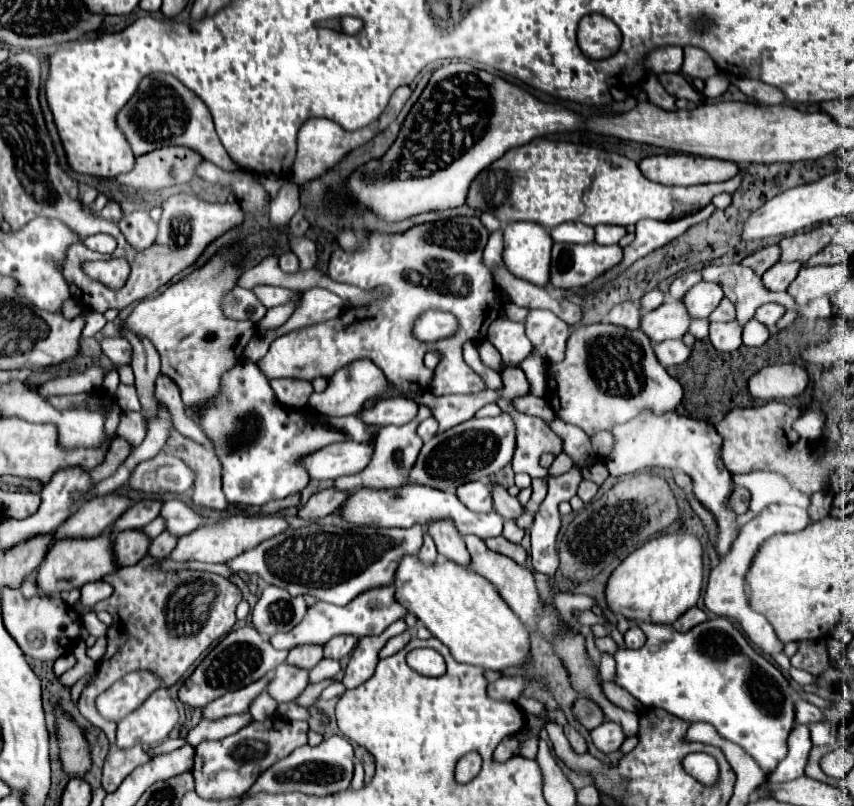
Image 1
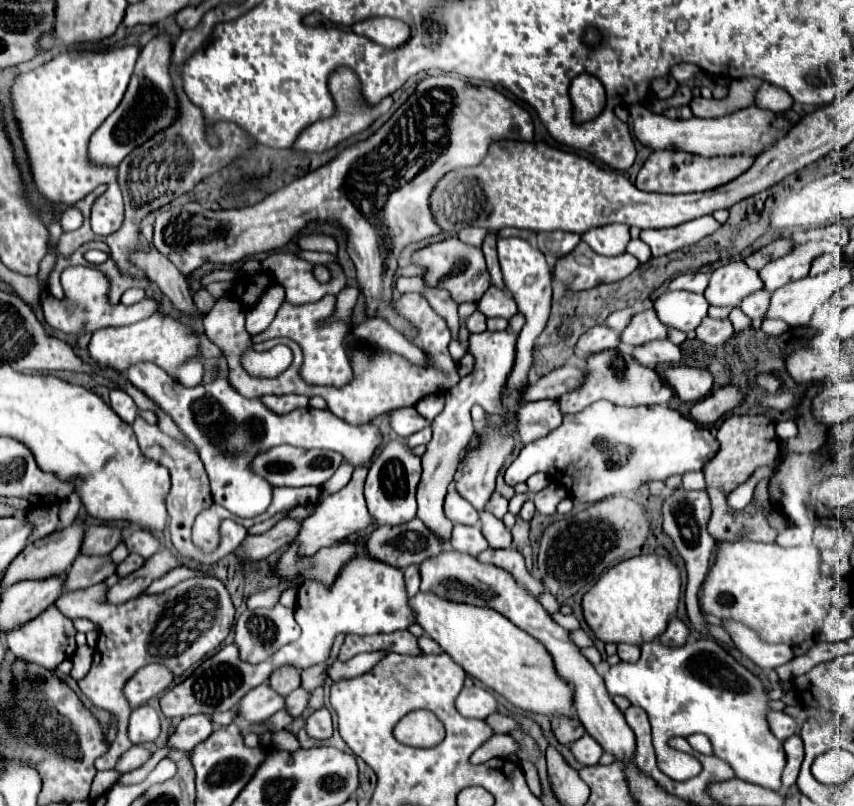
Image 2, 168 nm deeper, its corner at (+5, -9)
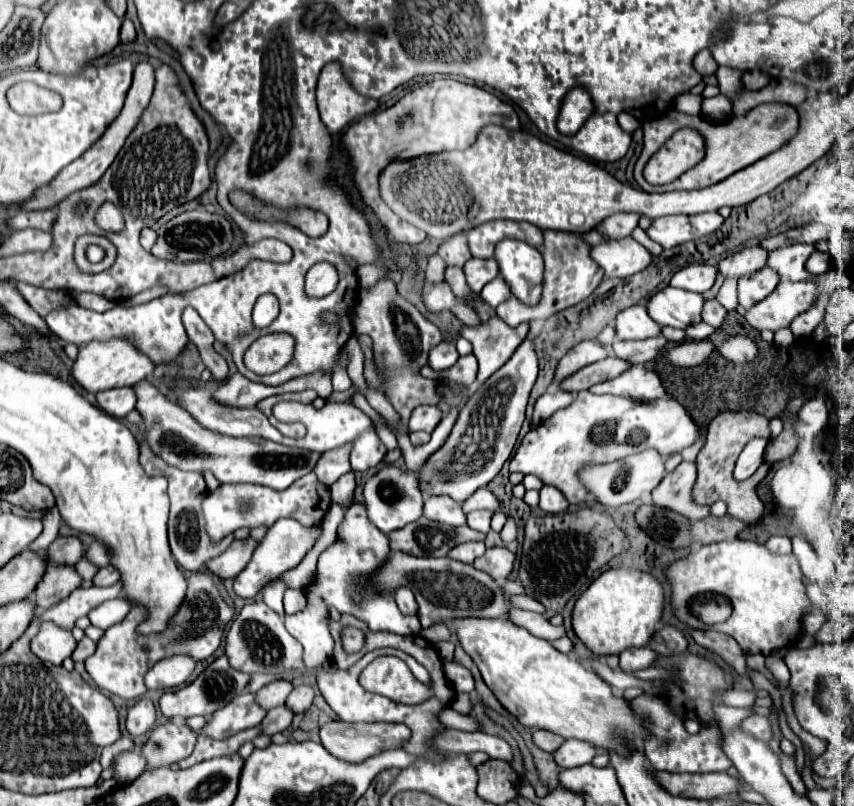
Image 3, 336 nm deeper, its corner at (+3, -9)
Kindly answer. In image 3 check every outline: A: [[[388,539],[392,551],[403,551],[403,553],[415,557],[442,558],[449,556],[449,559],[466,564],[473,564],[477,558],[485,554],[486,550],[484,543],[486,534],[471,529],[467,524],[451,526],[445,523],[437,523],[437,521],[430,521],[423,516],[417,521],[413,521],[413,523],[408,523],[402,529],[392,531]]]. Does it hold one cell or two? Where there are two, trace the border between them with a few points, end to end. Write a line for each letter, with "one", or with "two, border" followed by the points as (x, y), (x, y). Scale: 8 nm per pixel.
A: two, border (483, 542), (460, 542), (453, 546), (446, 553), (447, 555)

